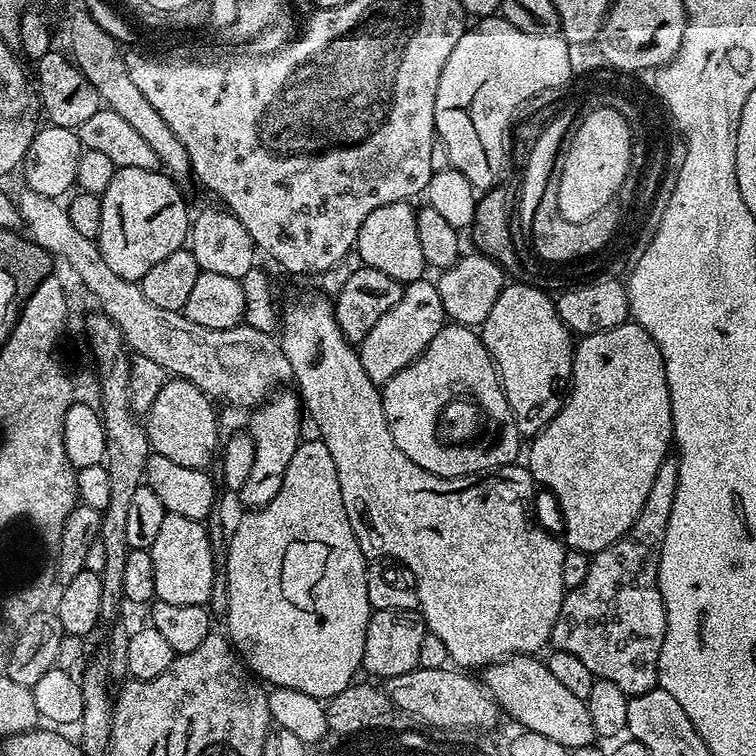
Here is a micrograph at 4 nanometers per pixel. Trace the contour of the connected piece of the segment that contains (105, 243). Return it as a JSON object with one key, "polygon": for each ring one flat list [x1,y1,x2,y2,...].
{"polygon":[[118,168,110,178,110,186,100,197,102,226,98,243,102,258,114,274,138,282,162,258,185,247,190,235,190,211,176,188,177,181,163,170]]}

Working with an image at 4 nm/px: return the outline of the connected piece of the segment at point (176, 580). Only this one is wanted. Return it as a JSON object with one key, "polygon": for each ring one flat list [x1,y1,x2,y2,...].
{"polygon":[[169,512,162,518,162,526,154,537,154,546,150,550,154,564,155,599,162,602,174,602,174,606,207,605,212,597,212,587,218,578,216,560,212,557,212,540,208,537,205,525,198,520,182,518,182,514]]}

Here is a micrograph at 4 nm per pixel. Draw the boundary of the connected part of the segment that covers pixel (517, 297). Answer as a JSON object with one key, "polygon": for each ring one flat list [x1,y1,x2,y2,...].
{"polygon":[[505,283,478,335,500,374,521,437,536,436,560,413,572,378,574,336,557,314,555,299,532,284]]}

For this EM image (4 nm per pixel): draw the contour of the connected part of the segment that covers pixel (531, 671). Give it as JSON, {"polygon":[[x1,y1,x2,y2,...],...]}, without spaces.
{"polygon":[[532,654,509,656,507,660,501,660,499,664,487,665,483,669,482,680,488,689,488,693,496,699,496,703,500,705,503,715,505,717,513,716,521,724,519,726,521,729,534,734,542,734,546,738,558,742,558,746,569,750,593,747,597,735,594,730,594,722,590,722,590,710,586,701,577,698,572,691,566,690,566,686,560,685,558,678,554,678,554,674,550,674,548,665,543,659,536,659,540,658]]}

